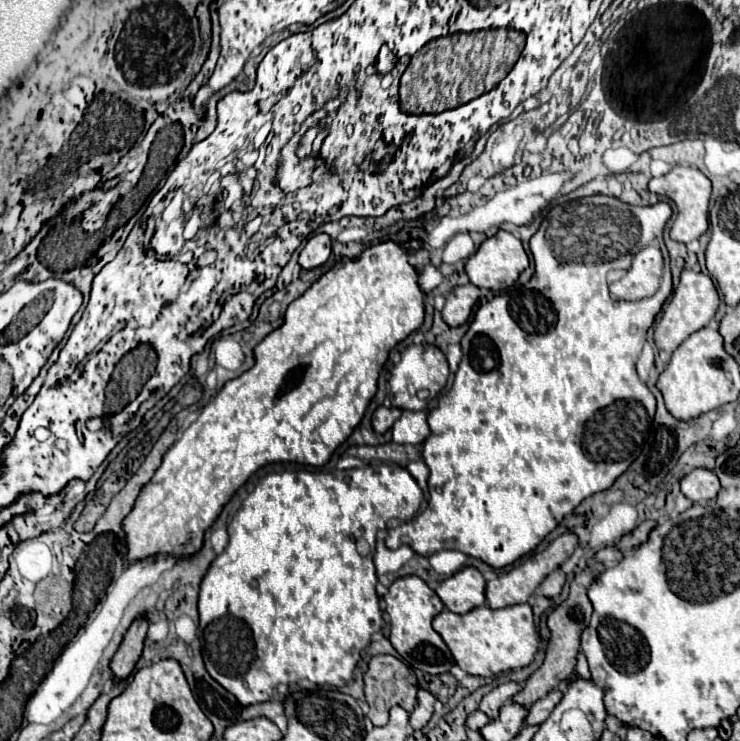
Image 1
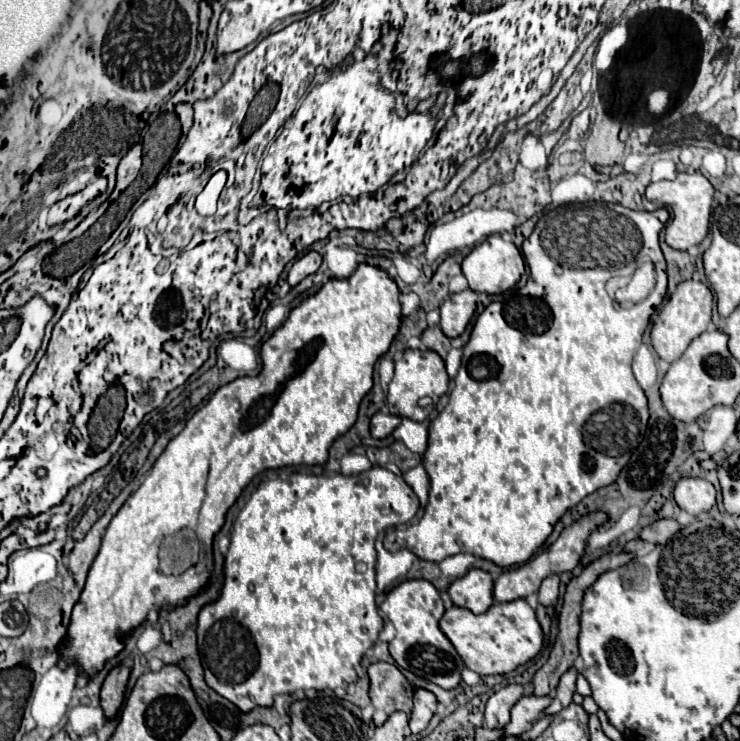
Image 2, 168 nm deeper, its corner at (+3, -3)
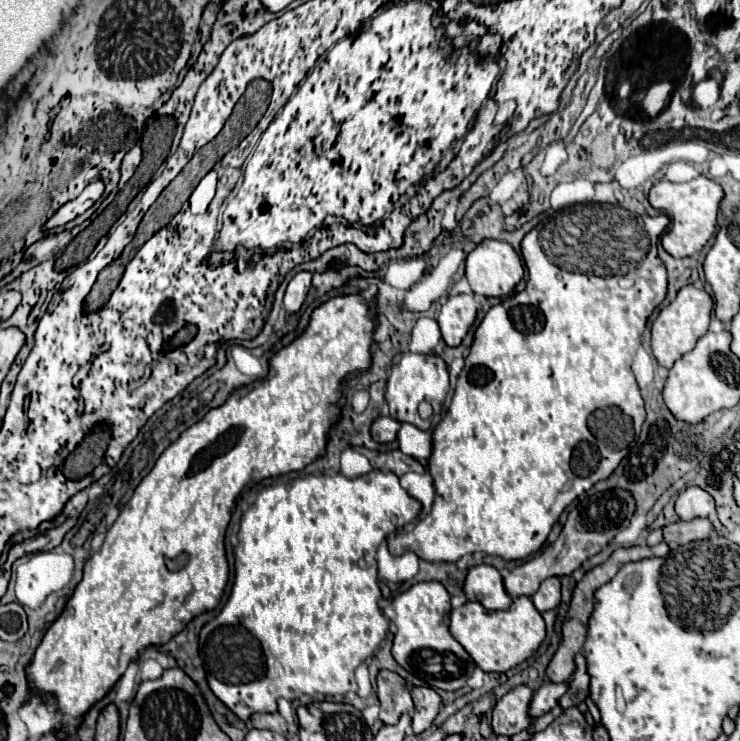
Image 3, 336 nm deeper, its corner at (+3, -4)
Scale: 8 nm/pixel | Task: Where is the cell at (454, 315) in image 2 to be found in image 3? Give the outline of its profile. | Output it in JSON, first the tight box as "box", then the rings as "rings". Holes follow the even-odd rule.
{"box":[436,295,476,347],"rings":[[[450,295],[442,305],[436,321],[442,331],[442,339],[450,347],[458,347],[466,337],[468,329],[476,319],[476,299],[474,295]]]}

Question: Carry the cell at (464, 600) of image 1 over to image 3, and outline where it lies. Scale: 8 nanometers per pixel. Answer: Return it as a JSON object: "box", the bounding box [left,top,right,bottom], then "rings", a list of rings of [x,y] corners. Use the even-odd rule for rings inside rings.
{"box":[464,565,512,609],"rings":[[[476,565],[470,569],[464,593],[468,601],[480,601],[486,609],[508,609],[512,605],[512,597],[506,593],[502,575],[492,565]]]}

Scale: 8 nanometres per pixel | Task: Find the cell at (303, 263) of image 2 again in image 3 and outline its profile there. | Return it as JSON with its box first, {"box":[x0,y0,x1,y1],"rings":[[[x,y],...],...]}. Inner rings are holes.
{"box":[284,271,312,315],"rings":[[[300,271],[288,283],[288,289],[286,289],[286,295],[284,295],[284,309],[286,309],[286,313],[294,315],[294,313],[300,311],[300,307],[302,307],[302,303],[306,299],[306,293],[310,289],[310,281],[312,281],[312,275]]]}

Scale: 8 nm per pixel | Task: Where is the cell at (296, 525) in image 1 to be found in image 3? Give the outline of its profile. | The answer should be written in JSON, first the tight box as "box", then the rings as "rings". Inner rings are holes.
{"box":[200,469,422,721],"rings":[[[374,469],[370,475],[348,479],[342,473],[332,472],[319,475],[303,475],[290,481],[290,483],[278,483],[263,488],[254,505],[244,513],[240,523],[240,545],[236,547],[236,571],[234,571],[234,585],[232,593],[228,597],[228,603],[220,611],[218,617],[214,617],[210,623],[206,623],[200,631],[200,649],[202,659],[208,675],[208,685],[212,693],[236,713],[242,721],[248,721],[252,713],[276,713],[276,699],[284,698],[288,701],[300,701],[301,705],[311,702],[325,701],[327,698],[333,701],[333,695],[346,695],[348,691],[356,691],[358,685],[354,681],[354,671],[360,663],[364,663],[368,657],[374,655],[376,647],[388,633],[388,619],[382,615],[378,607],[380,599],[380,585],[378,571],[376,571],[376,549],[384,541],[384,537],[408,523],[412,523],[422,505],[412,499],[398,483],[398,477],[394,473],[382,473]]]}

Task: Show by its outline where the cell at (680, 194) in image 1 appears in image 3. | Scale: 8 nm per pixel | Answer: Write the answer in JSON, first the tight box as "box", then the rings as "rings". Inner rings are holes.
{"box":[648,175,724,257],"rings":[[[698,175],[696,179],[688,183],[670,183],[670,181],[658,181],[650,195],[648,201],[654,209],[666,213],[670,217],[670,227],[662,237],[662,247],[672,255],[672,257],[690,257],[708,243],[708,239],[716,231],[716,215],[718,215],[718,205],[724,197],[724,191],[718,183],[712,179]]]}

